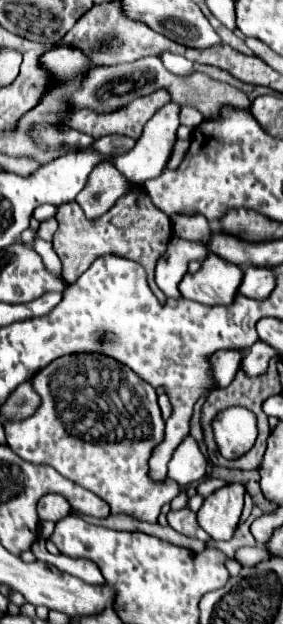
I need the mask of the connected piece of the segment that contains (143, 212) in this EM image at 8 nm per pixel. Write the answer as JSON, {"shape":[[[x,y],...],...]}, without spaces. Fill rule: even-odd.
{"shape":[[[134,186],[126,195],[119,198],[112,206],[112,210],[108,210],[104,216],[100,216],[94,222],[90,222],[84,216],[82,208],[76,202],[62,204],[58,212],[58,230],[54,234],[54,252],[62,262],[62,278],[68,284],[74,284],[88,270],[88,266],[94,262],[94,256],[98,254],[114,252],[118,256],[136,260],[144,266],[148,274],[148,286],[158,298],[158,302],[166,304],[166,296],[154,282],[154,266],[156,260],[166,252],[166,244],[170,236],[172,236],[170,216],[164,214],[162,210],[156,210],[148,192],[142,186]]]}

